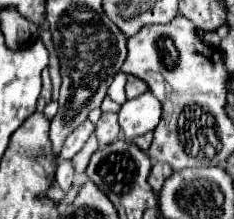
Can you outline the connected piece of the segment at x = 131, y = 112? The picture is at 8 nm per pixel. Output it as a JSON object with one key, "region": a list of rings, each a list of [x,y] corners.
{"region":[[[148,91],[144,95],[140,95],[140,97],[128,99],[122,105],[122,109],[118,113],[118,119],[120,119],[120,127],[124,131],[124,137],[134,141],[136,137],[156,129],[158,121],[162,119],[162,105]]]}

